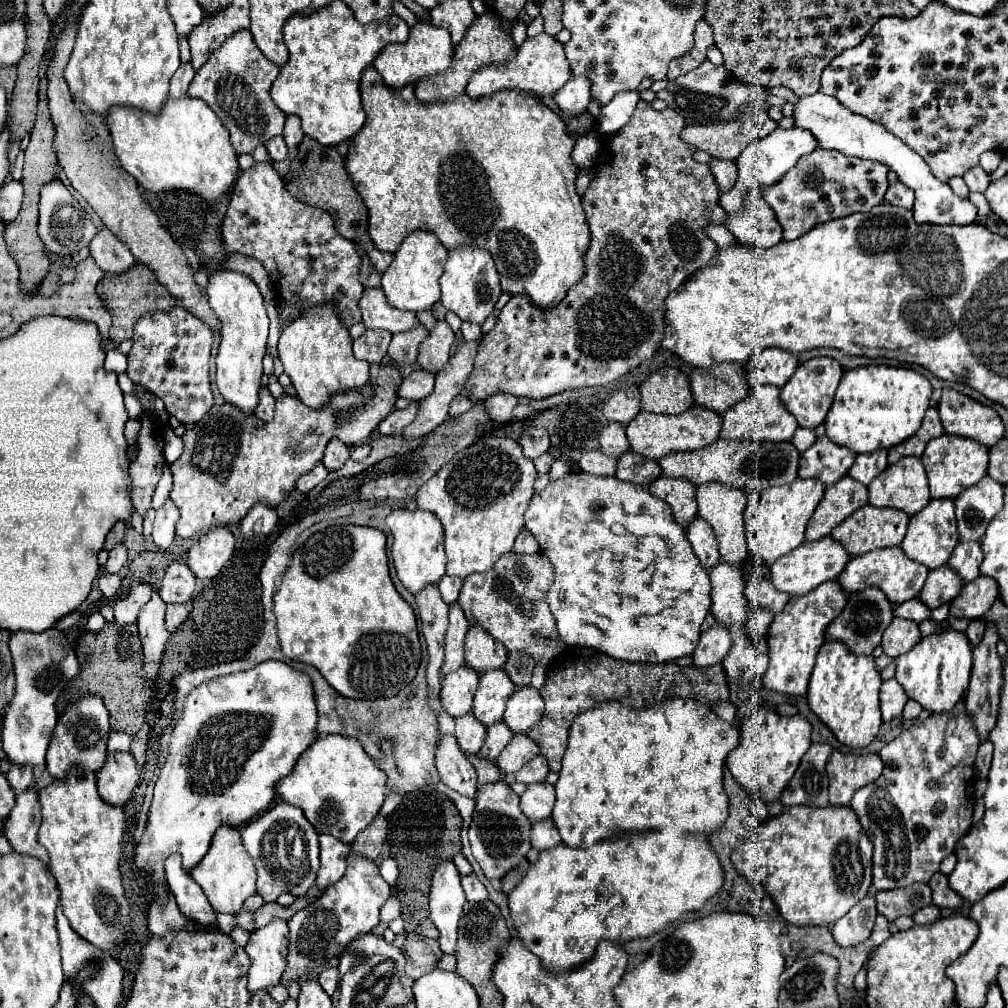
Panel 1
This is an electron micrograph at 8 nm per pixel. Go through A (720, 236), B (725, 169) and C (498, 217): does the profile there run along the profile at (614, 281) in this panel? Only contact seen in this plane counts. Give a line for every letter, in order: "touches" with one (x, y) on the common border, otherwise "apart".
A: touches (709, 237)
B: touches (715, 179)
C: touches (583, 266)

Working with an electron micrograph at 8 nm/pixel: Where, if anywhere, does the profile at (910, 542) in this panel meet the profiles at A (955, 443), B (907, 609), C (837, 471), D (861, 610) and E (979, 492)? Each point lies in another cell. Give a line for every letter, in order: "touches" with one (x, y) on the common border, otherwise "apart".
A: touches (942, 497)
B: apart
C: apart
D: apart
E: touches (956, 519)

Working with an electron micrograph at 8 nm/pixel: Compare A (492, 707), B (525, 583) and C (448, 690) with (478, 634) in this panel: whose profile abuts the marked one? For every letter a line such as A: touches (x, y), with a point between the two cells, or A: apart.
A: touches (490, 669)
B: touches (491, 635)
C: touches (472, 668)

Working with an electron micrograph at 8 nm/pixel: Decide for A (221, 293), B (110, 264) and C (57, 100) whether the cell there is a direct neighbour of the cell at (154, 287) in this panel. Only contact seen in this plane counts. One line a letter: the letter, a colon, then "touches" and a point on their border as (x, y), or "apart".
A: apart
B: touches (122, 271)
C: touches (159, 281)

